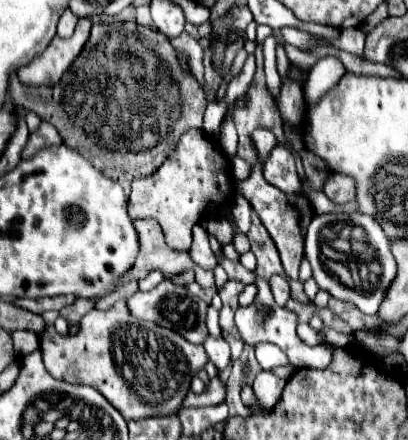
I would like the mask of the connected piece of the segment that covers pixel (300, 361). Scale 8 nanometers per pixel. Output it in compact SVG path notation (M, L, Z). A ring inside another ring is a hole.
M256 279L256 287L258 287L258 297L252 305L248 307L240 307L236 311L236 325L238 325L238 331L244 339L244 343L248 345L258 345L258 343L274 343L278 345L290 359L290 363L296 367L296 369L302 369L302 367L308 367L308 369L318 369L318 365L328 365L332 361L332 349L328 345L316 345L316 347L310 347L306 345L304 341L300 341L300 337L296 335L296 315L284 307L278 307L276 301L272 299L272 293L270 293L270 285L268 281L264 279Z

